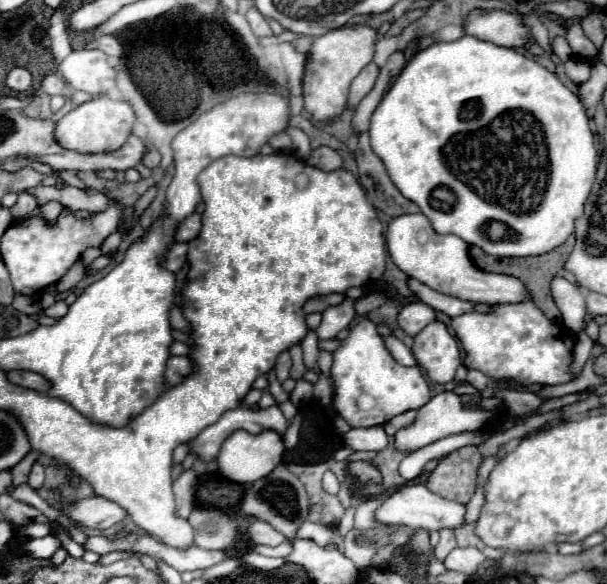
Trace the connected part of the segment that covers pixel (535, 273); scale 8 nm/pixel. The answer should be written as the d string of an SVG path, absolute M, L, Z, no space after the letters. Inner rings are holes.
M571 235L561 247L549 251L549 253L543 253L543 255L535 255L535 257L493 257L493 255L487 255L483 249L479 247L469 247L469 255L471 259L475 261L475 265L483 271L491 271L491 273L505 273L505 275L511 275L511 277L517 277L521 279L531 291L533 295L537 297L535 301L539 303L539 309L545 313L545 317L549 317L549 321L555 321L555 323L561 323L561 313L557 309L557 305L553 303L553 297L551 297L551 289L549 289L549 283L551 279L563 269L569 253L573 251L573 245L575 245L575 237Z

